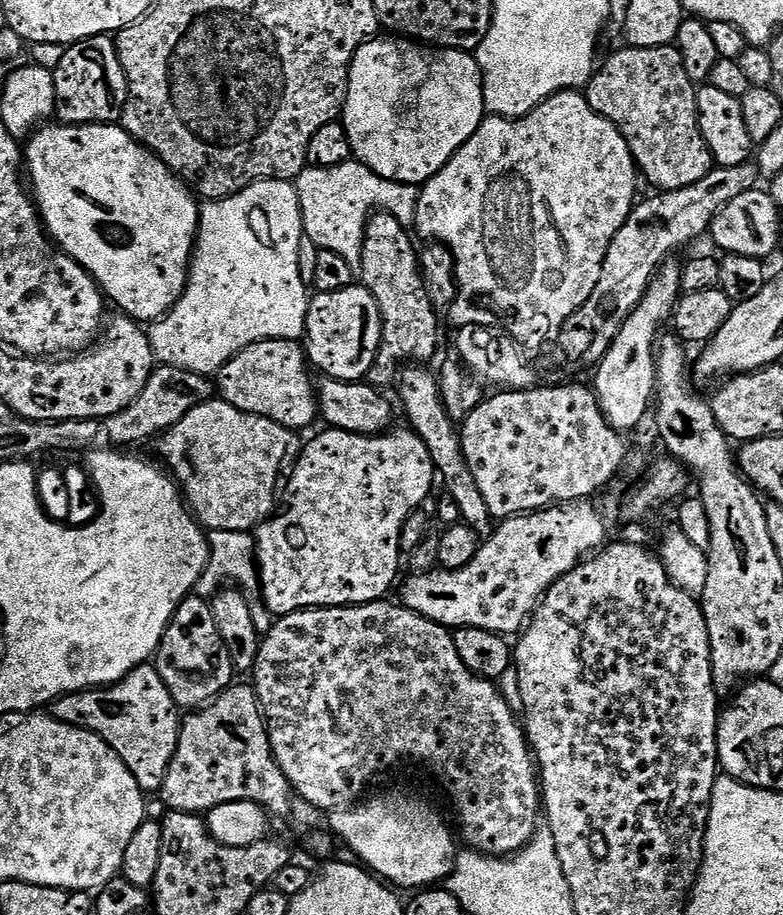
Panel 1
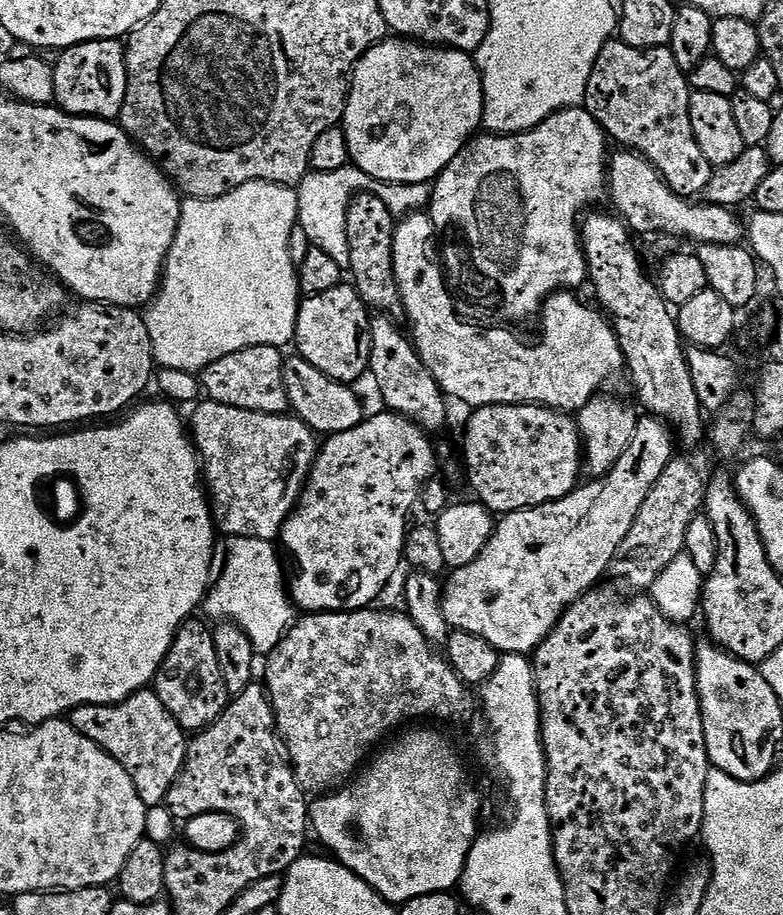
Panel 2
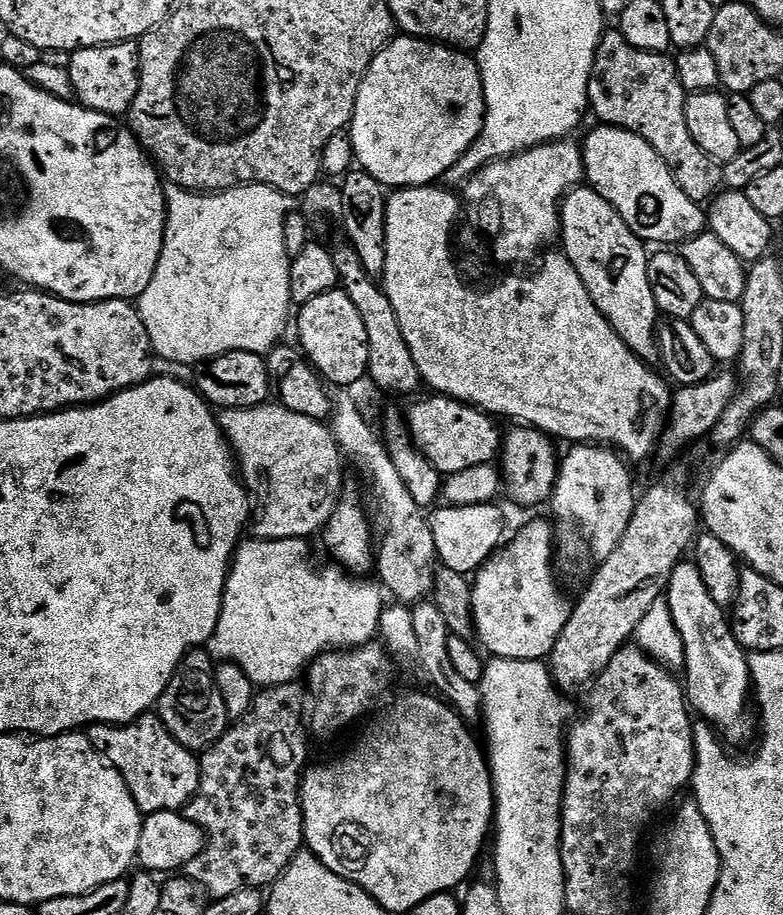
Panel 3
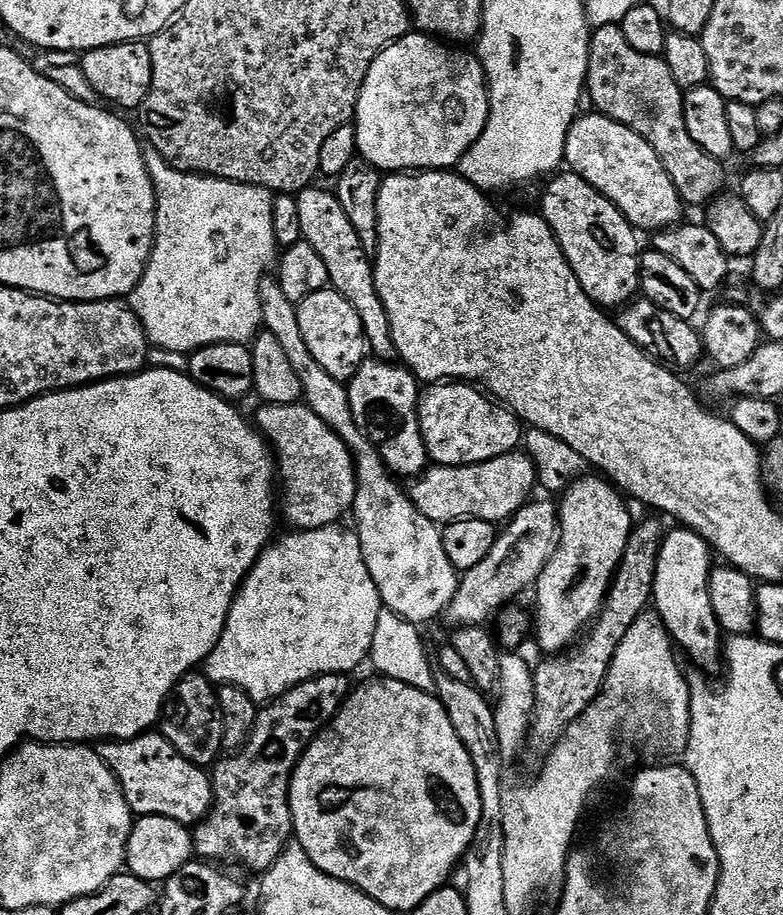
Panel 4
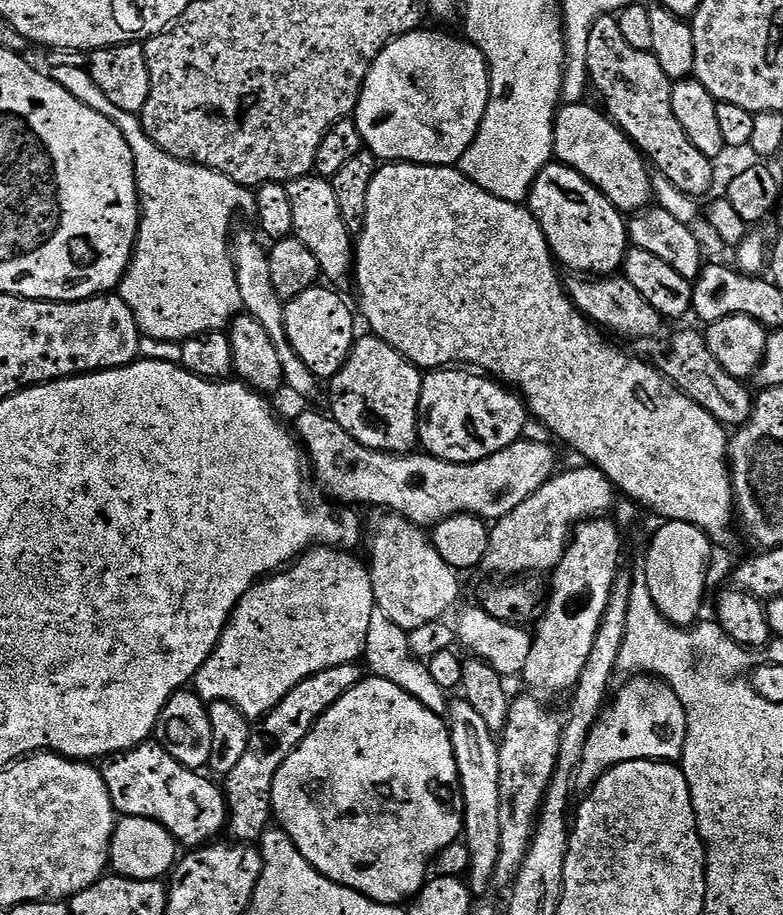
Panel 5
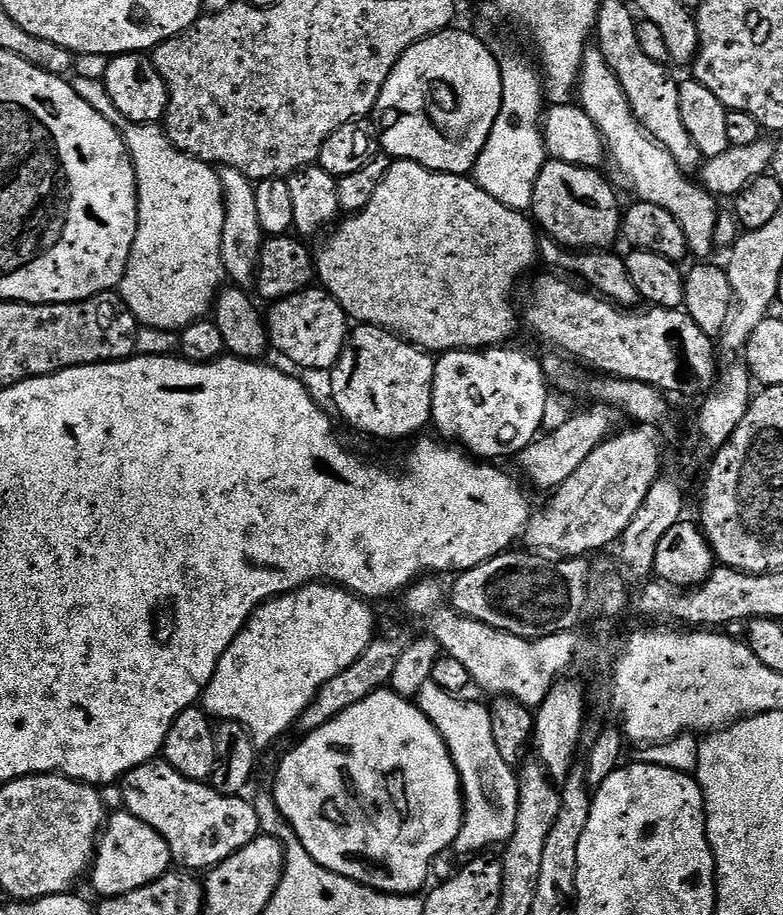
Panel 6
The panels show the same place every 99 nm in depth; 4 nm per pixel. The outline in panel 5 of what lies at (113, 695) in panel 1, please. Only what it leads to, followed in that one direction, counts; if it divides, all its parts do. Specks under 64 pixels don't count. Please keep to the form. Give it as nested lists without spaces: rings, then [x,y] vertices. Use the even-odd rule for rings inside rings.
[[[145,742],[126,752],[114,752],[99,765],[99,769],[106,782],[106,790],[110,790],[112,804],[121,817],[137,816],[158,822],[174,837],[177,845],[184,847],[185,844],[185,849],[195,850],[207,845],[213,838],[219,837],[216,835],[220,831],[225,831],[228,806],[221,785],[216,785],[215,779],[207,780],[197,769],[182,766],[182,762],[174,759],[161,744]]]

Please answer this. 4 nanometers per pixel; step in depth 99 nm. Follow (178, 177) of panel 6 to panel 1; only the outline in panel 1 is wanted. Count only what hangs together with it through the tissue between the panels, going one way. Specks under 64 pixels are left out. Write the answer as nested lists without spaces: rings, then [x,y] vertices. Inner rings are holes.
[[[256,180],[246,185],[241,192],[235,192],[221,200],[210,200],[200,204],[200,224],[196,231],[195,247],[191,253],[191,263],[188,266],[188,284],[180,295],[176,305],[160,317],[147,329],[148,341],[152,347],[152,355],[161,365],[169,368],[181,368],[187,372],[197,372],[200,376],[215,377],[221,366],[230,362],[242,349],[254,342],[263,340],[295,340],[299,341],[304,334],[306,314],[310,299],[310,288],[302,282],[302,274],[298,274],[298,246],[304,235],[302,210],[298,202],[295,183],[287,180]]]

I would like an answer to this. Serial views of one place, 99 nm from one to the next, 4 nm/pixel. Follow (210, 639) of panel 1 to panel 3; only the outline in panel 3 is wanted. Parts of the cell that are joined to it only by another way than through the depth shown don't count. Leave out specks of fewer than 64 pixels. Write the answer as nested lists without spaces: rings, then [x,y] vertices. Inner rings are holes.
[[[207,651],[187,652],[184,661],[170,678],[166,690],[160,695],[158,715],[174,739],[194,753],[209,748],[211,744],[218,742],[218,738],[222,738],[224,732],[228,731],[230,721],[226,714],[226,702],[222,702],[214,661]]]

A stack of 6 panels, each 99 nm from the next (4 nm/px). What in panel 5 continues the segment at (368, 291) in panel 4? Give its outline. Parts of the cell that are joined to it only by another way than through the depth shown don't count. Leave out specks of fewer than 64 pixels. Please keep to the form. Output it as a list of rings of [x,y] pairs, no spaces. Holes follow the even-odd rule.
[[[309,174],[307,176],[299,176],[296,180],[287,181],[286,187],[288,189],[290,198],[291,213],[293,214],[293,228],[291,235],[296,236],[302,242],[302,246],[306,246],[306,250],[310,250],[310,254],[314,254],[314,258],[318,258],[318,266],[320,267],[321,277],[323,277],[323,279],[327,281],[329,285],[340,286],[336,284],[344,284],[347,282],[347,280],[349,283],[350,277],[354,272],[354,236],[353,233],[352,236],[350,233],[348,233],[348,228],[350,228],[349,221],[344,220],[342,218],[342,210],[338,210],[338,194],[336,193],[333,181],[323,176]]]

